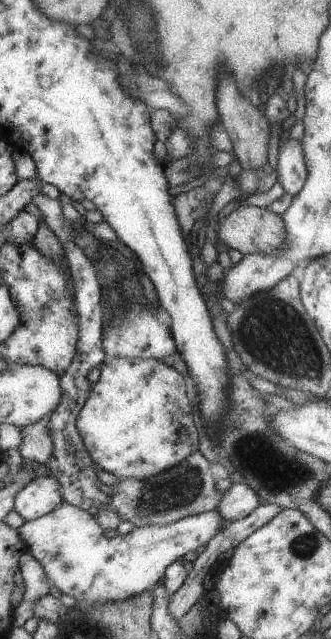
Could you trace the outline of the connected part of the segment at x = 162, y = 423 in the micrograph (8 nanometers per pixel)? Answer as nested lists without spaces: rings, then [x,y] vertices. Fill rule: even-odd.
[[[109,353],[99,368],[100,378],[91,386],[91,394],[75,422],[95,465],[114,474],[117,480],[145,480],[177,466],[199,449],[199,431],[193,420],[193,395],[188,378],[161,360],[113,358]]]

